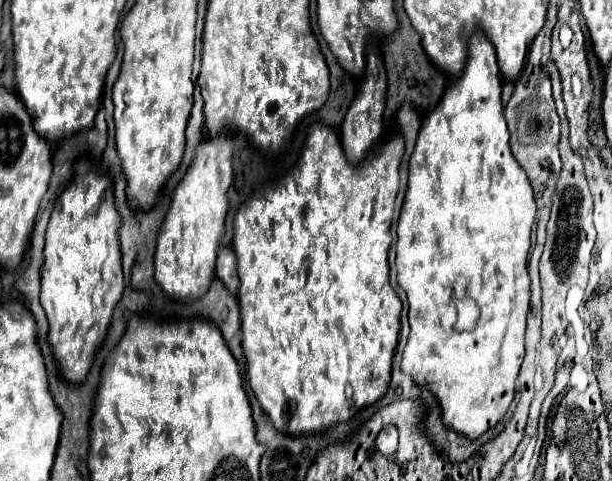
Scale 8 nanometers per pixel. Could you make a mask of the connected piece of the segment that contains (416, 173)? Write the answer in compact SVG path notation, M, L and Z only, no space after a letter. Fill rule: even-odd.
M474 30L474 36L470 36L468 42L468 58L466 58L466 66L462 70L460 76L452 78L444 90L444 96L440 100L440 104L424 116L422 120L422 128L420 128L420 136L418 142L414 146L414 152L410 156L410 176L408 176L408 190L406 190L406 198L404 198L404 206L400 212L400 220L398 220L398 242L396 242L396 270L398 270L398 286L406 292L408 298L408 320L410 320L410 338L404 350L404 358L402 358L402 370L404 374L412 376L416 384L426 384L438 398L440 406L442 406L442 420L444 424L458 432L464 434L468 438L478 438L482 436L488 428L496 426L498 420L504 416L504 412L508 410L514 392L516 392L516 378L518 378L518 370L524 358L524 330L526 330L526 314L528 314L528 306L530 306L530 276L526 270L526 260L528 260L528 252L530 252L530 230L534 224L534 216L536 216L536 206L534 206L534 194L532 188L528 184L528 178L524 174L524 170L518 166L518 162L514 160L510 146L508 146L508 128L506 128L506 120L504 120L504 112L502 112L502 98L500 98L500 90L502 88L502 78L500 78L500 70L496 64L496 52L492 42L484 36L482 30ZM452 294L456 298L464 298L470 296L478 302L480 306L480 320L478 326L472 332L454 332L452 326L456 322L456 308L452 304Z

